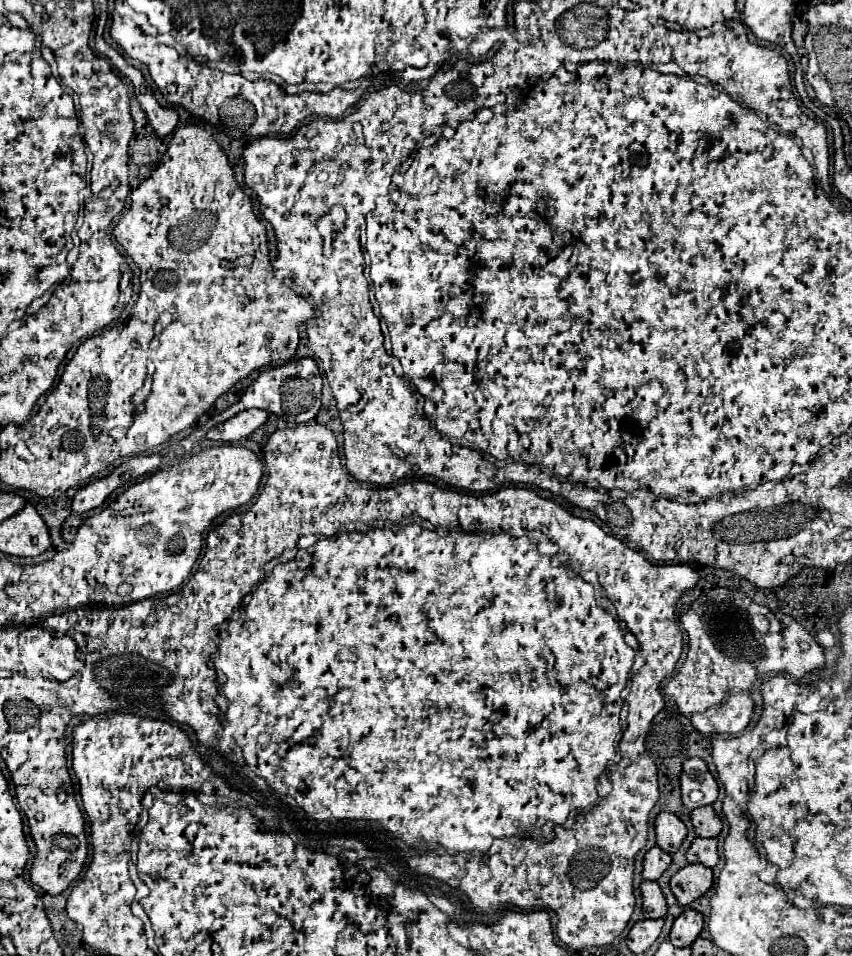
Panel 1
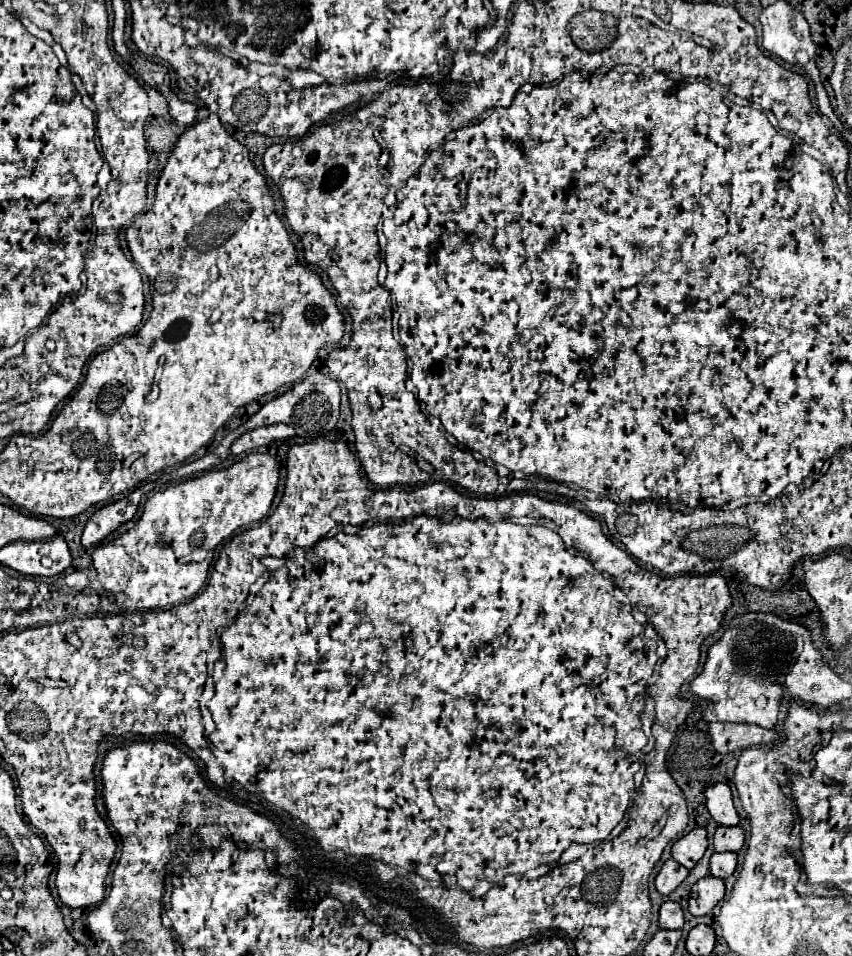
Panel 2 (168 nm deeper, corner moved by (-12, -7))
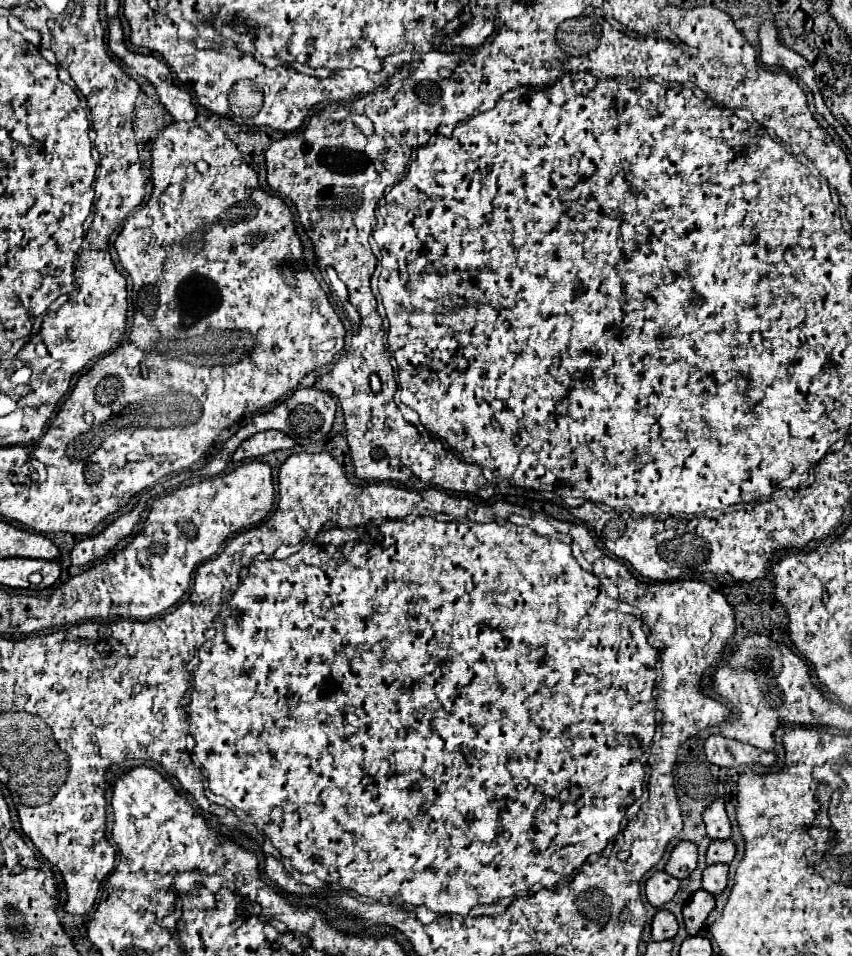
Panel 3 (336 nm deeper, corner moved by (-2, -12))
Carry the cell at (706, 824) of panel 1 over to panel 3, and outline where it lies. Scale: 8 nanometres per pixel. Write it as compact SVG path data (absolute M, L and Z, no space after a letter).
M713 839L707 849L707 865L731 863L735 857L735 843L731 839Z

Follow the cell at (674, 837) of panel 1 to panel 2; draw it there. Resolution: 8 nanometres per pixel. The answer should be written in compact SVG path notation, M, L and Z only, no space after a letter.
M693 828L689 834L679 838L673 844L673 860L685 868L693 868L707 850L707 832L705 828Z

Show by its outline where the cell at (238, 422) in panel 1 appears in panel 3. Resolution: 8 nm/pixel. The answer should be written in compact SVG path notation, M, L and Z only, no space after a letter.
M261 431L251 435L251 439L245 439L235 455L233 461L245 461L251 457L259 457L271 451L279 451L279 449L291 449L295 445L295 441L287 435L283 435L283 431Z

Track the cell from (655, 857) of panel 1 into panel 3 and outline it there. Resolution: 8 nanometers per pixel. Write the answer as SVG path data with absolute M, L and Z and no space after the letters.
M657 871L655 875L651 875L645 883L645 895L647 895L647 901L653 905L653 907L663 907L667 901L673 899L673 895L677 893L679 889L679 879L667 875L665 871Z

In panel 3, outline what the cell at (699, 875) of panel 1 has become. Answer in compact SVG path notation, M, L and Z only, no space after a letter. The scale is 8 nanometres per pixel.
M699 889L691 895L689 903L683 905L683 917L685 917L689 935L697 935L697 931L705 923L707 915L713 911L713 907L715 907L715 897L709 891Z

